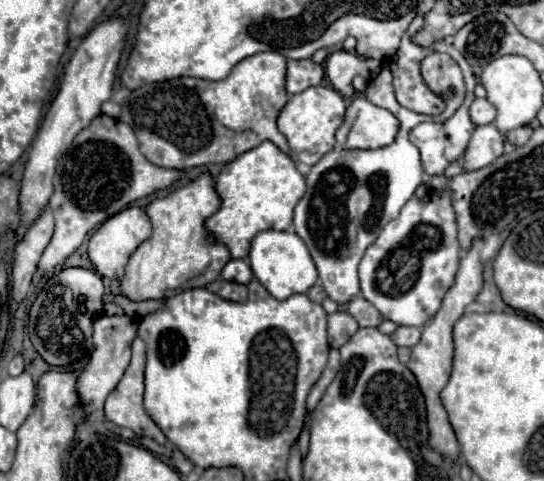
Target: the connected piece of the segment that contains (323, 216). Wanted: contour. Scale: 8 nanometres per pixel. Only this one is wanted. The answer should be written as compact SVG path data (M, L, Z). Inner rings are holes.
M428 54L420 62L420 74L430 90L452 88L456 92L454 98L448 100L440 116L420 116L400 106L394 98L392 74L388 74L388 66L384 66L382 72L368 82L364 96L372 104L390 110L400 120L396 140L390 146L378 150L332 150L318 164L314 164L310 174L306 176L308 188L294 210L294 228L310 250L326 294L338 304L350 302L354 296L360 294L358 264L364 256L364 250L376 240L376 236L380 236L384 226L398 216L400 208L414 196L416 188L424 182L420 150L408 140L410 130L424 120L444 122L464 102L464 76L460 72L460 66L448 54ZM338 230L344 232L344 236L338 236Z

